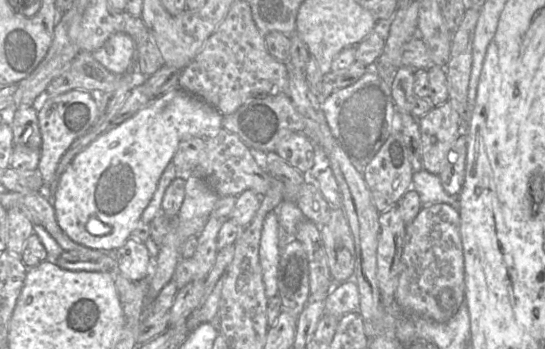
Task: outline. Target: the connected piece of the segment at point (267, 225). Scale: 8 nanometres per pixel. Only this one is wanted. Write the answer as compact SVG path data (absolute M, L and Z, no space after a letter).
M269 212L264 219L259 247L259 261L262 268L265 294L268 299L278 293L277 272L280 257L278 226L276 212Z

